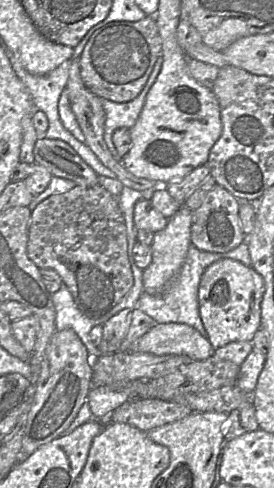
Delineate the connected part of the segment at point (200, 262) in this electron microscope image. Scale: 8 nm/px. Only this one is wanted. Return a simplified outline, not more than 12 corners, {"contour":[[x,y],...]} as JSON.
{"contour":[[242,242],[226,253],[191,244],[165,290],[136,308],[157,324],[185,324],[208,339],[199,313],[204,271],[221,258],[252,267]]}

